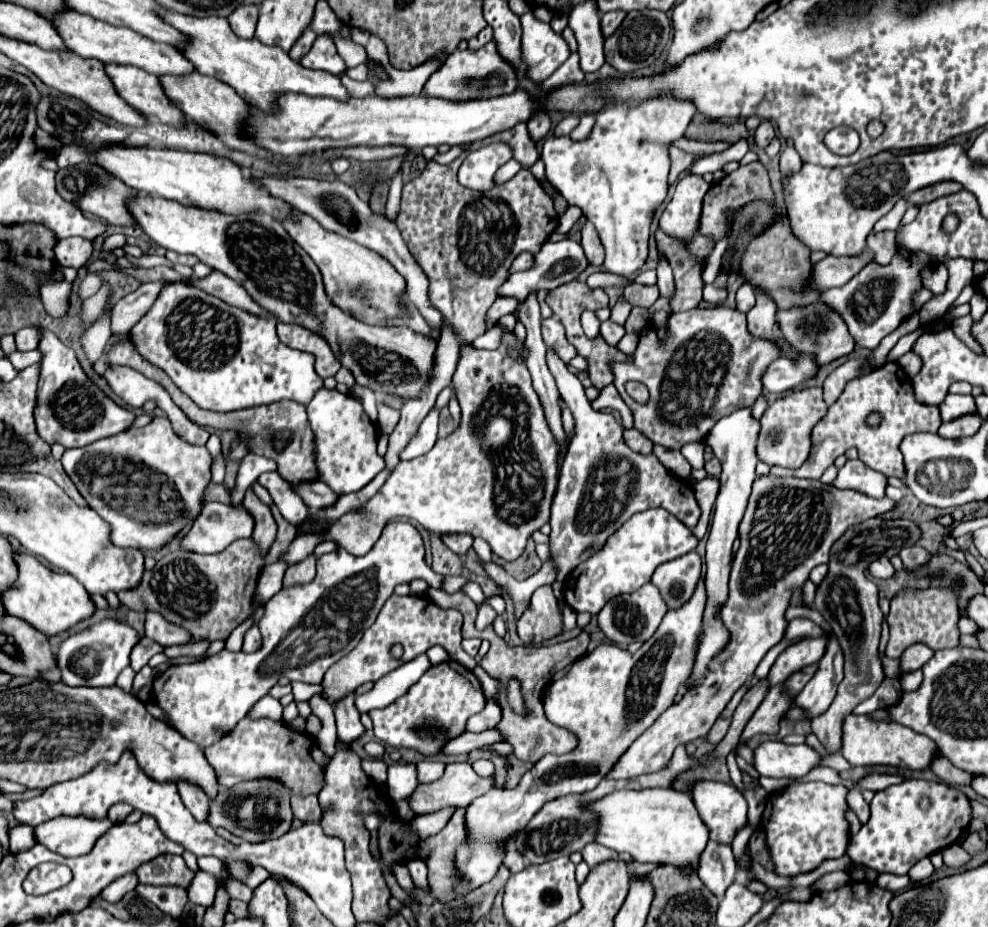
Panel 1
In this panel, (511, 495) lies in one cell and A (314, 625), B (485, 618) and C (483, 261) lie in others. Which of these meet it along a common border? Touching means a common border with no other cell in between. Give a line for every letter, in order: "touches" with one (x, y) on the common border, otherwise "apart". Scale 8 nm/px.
A: touches (371, 546)
B: apart
C: touches (367, 500)

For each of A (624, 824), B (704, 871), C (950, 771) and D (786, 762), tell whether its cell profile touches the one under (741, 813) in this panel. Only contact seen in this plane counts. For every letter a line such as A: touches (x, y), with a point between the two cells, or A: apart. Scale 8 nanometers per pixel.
A: touches (698, 813)
B: touches (719, 841)
C: apart
D: apart

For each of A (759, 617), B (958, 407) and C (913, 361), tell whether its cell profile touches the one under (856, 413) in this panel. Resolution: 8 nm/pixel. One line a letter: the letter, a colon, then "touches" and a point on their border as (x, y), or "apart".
A: touches (793, 477)
B: touches (940, 414)
C: touches (902, 369)

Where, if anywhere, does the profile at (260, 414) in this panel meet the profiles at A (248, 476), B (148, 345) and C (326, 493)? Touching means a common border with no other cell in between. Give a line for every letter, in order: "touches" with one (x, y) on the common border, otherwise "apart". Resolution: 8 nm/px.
A: touches (267, 457)
B: touches (192, 399)
C: touches (306, 482)

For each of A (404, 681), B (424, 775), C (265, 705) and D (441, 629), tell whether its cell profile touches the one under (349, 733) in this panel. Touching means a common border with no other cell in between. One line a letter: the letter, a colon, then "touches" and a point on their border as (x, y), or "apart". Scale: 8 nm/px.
A: touches (355, 705)
B: apart
C: apart
D: touches (343, 696)

